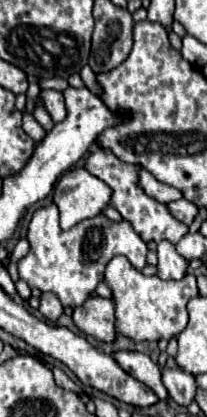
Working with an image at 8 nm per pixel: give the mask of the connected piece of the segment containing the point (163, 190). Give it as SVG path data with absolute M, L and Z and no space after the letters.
M140 169L140 187L144 189L144 193L148 193L152 199L156 199L160 203L170 203L170 201L182 199L182 193L178 189L172 189L170 185L156 181L156 177L152 177L146 169Z

